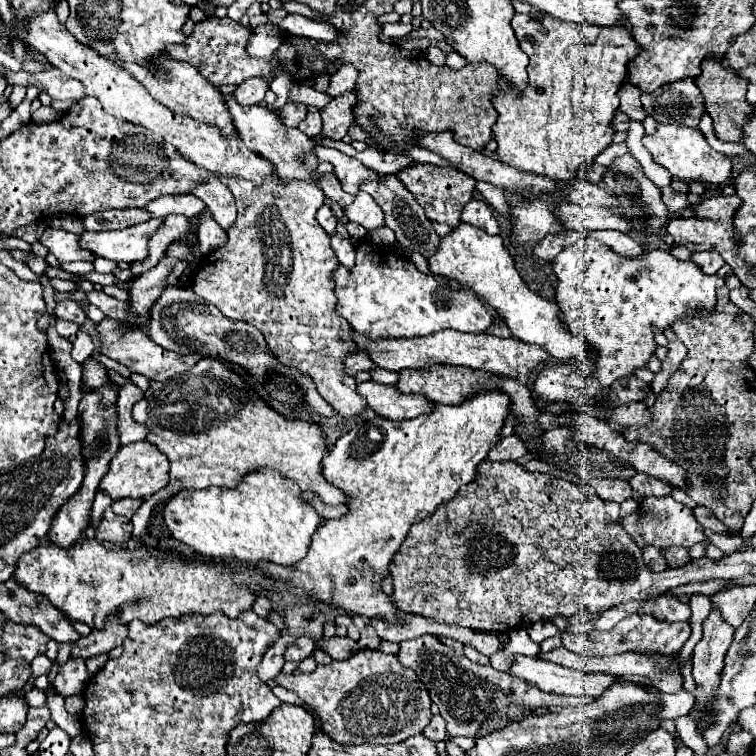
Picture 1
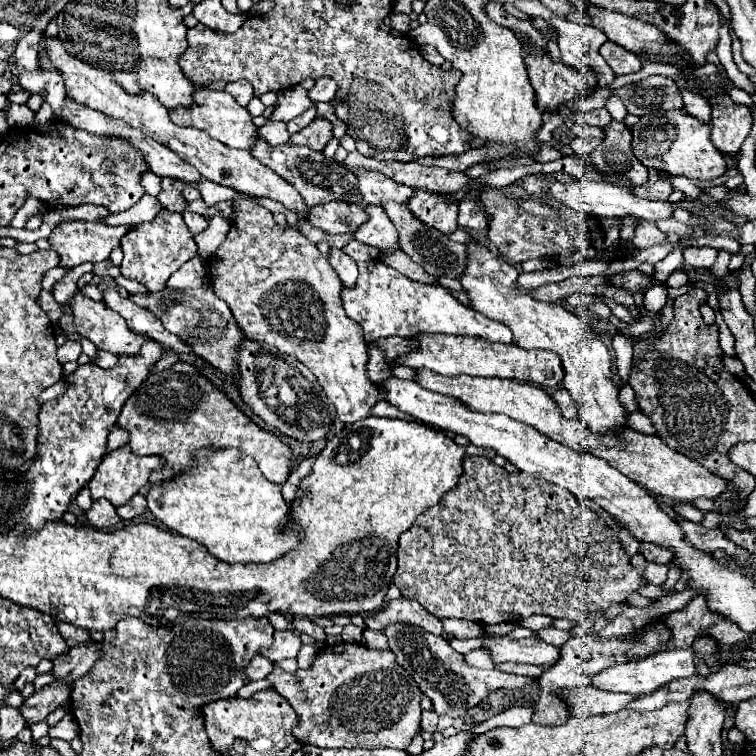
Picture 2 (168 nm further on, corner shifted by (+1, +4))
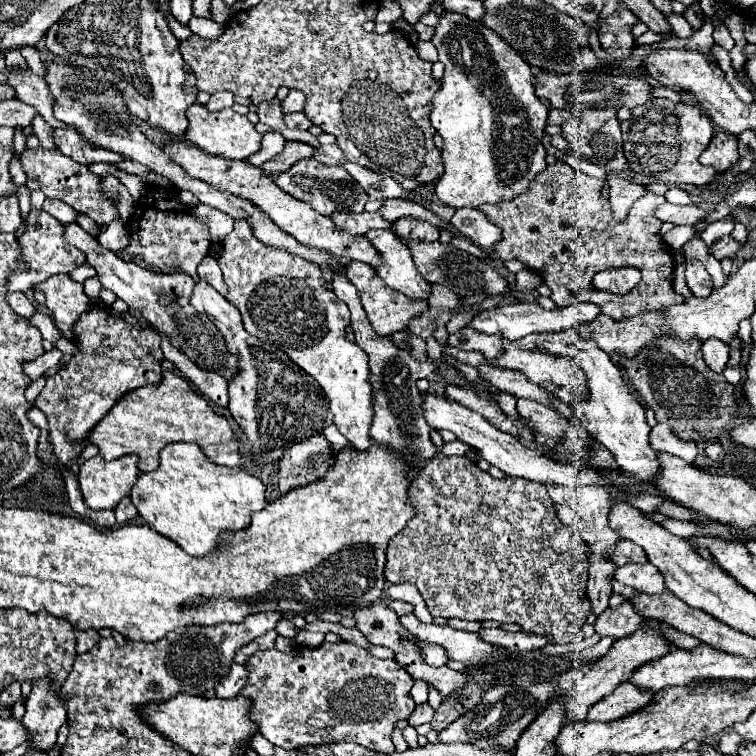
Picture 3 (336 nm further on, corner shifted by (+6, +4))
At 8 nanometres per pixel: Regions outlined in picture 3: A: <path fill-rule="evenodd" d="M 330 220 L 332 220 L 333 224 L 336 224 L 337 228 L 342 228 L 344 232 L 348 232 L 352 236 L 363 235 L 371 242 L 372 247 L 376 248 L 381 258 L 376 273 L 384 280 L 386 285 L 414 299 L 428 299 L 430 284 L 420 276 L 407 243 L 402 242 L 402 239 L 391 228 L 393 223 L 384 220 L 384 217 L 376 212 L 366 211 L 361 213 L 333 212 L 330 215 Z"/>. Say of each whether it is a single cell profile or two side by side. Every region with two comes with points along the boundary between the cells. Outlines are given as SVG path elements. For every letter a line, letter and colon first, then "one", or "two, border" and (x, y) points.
A: two, border (390, 228), (373, 228), (362, 234)

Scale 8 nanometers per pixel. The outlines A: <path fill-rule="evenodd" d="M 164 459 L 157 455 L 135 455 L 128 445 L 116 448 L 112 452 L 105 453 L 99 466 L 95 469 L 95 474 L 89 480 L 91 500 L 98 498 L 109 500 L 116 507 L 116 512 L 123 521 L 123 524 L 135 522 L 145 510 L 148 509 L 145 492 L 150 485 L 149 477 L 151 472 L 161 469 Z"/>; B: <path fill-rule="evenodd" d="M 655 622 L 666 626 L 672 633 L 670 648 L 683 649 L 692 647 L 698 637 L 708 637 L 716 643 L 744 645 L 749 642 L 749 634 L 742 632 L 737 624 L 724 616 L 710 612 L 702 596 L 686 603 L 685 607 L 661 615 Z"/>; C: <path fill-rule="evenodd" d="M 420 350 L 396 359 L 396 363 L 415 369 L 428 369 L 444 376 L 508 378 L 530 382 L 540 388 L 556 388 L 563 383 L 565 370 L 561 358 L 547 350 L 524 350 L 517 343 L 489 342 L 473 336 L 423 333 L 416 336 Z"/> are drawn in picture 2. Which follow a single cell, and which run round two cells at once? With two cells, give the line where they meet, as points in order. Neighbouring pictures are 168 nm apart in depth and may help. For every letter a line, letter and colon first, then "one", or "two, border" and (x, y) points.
A: two, border (142, 493), (135, 493), (127, 501), (116, 507)
B: one
C: one

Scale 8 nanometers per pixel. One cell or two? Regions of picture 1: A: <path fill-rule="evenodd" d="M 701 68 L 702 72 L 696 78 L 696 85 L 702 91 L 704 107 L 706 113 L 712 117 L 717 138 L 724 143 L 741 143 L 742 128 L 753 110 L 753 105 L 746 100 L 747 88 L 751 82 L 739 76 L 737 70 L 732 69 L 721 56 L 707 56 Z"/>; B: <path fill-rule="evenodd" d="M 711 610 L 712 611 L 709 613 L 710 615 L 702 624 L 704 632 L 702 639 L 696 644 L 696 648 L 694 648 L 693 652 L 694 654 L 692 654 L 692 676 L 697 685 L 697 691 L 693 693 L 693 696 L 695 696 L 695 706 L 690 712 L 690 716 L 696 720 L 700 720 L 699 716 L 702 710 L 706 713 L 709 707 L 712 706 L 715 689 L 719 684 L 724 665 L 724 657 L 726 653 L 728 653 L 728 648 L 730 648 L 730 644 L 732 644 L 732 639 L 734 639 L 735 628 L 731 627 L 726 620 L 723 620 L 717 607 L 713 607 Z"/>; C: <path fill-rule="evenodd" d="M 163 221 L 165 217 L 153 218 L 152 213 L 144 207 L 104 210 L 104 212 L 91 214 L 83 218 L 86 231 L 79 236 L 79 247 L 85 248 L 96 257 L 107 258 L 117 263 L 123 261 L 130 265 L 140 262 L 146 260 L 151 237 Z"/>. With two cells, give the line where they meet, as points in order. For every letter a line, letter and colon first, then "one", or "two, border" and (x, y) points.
A: one
B: one
C: two, border (152, 217), (146, 221), (133, 223), (123, 228), (86, 231)

